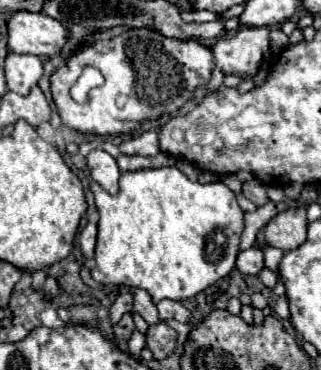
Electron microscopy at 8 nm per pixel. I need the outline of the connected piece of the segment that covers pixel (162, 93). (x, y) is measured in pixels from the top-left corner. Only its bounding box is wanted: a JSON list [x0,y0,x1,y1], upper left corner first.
[50,28,212,136]

